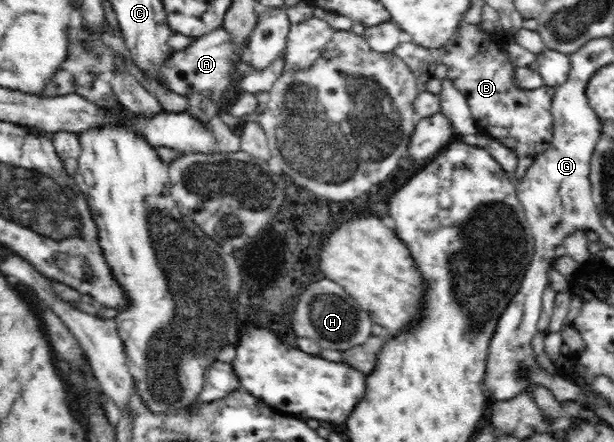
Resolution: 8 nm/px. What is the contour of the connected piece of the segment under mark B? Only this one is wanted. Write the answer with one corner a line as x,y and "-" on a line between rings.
462,22
454,37
433,54
438,63
446,65
447,79
466,96
472,116
486,133
506,147
514,148
518,158
524,155
536,157
546,151
552,141
551,105
555,88
526,89
518,86
514,78
518,66
505,49
494,51
494,47
503,47
502,43
497,43
494,34
482,31
479,24

